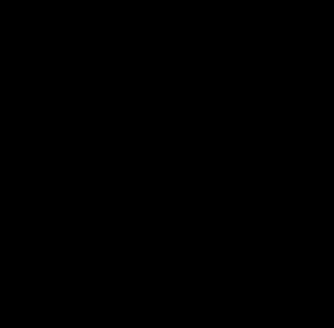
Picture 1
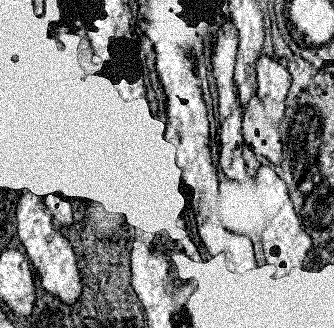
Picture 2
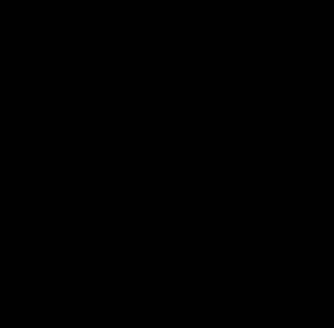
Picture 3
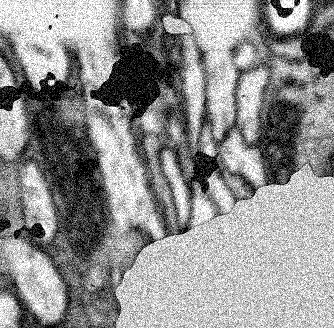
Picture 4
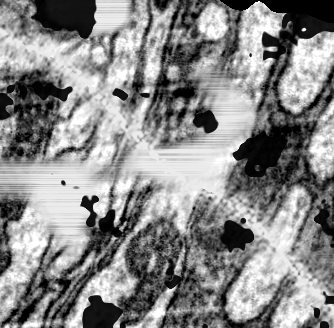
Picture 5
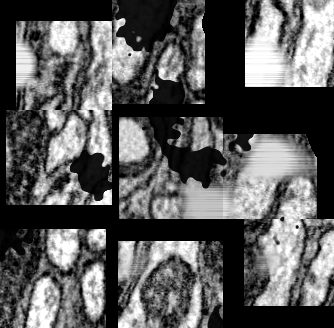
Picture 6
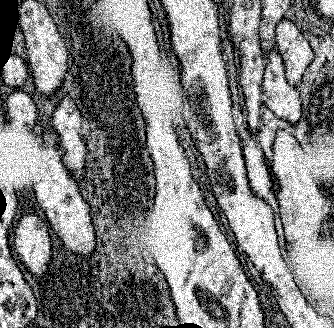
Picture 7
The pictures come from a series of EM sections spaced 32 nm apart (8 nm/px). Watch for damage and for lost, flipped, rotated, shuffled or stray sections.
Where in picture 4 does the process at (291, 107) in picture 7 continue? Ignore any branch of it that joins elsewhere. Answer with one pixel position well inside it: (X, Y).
(246, 162)

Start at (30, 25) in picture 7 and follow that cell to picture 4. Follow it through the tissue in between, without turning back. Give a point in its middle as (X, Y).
(12, 133)

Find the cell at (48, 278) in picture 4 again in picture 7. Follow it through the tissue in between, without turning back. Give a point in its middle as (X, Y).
(58, 196)

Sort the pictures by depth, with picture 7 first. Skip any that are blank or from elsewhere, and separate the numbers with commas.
7, 2, 6, 5, 4

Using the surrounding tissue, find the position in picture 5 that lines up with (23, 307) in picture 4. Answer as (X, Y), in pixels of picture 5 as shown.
(265, 315)

